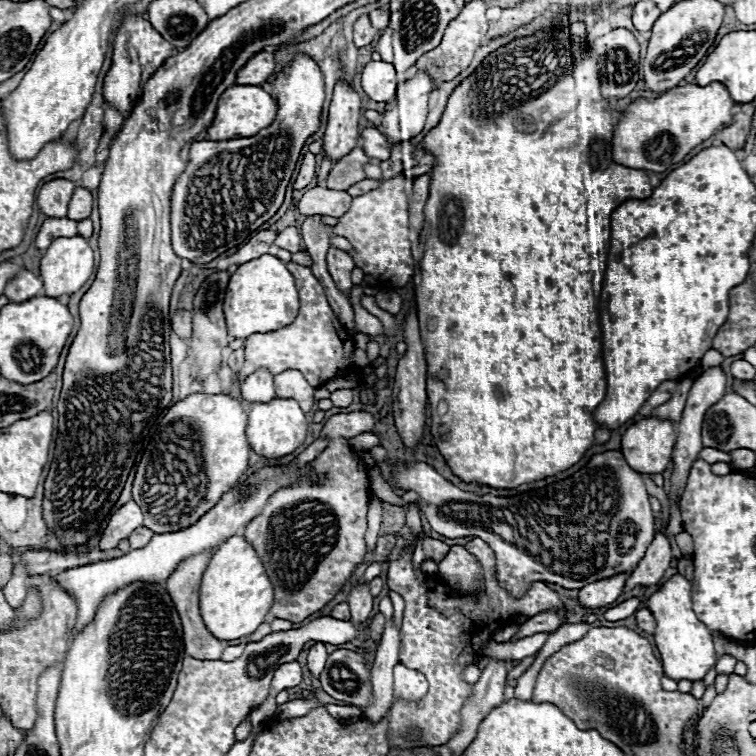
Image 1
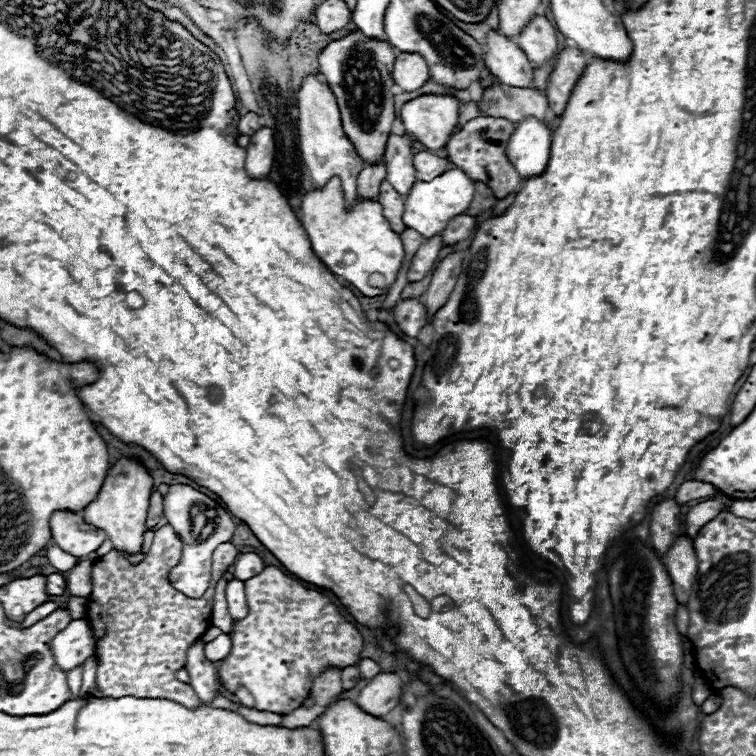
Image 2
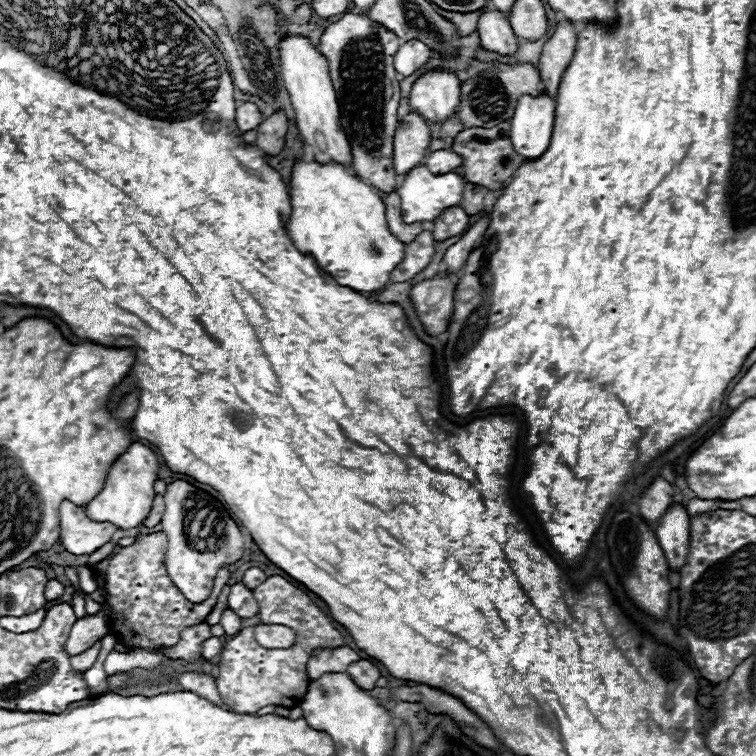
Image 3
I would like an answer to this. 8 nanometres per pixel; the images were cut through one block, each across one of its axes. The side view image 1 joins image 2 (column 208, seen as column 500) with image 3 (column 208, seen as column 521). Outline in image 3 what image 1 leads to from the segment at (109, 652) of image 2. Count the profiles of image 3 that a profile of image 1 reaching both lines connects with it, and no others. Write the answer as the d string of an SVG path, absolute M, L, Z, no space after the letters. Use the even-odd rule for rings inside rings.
M152 534L140 536L146 540L138 540L126 548L122 548L108 564L104 572L104 606L110 610L114 622L112 630L116 638L130 650L158 650L158 648L172 648L180 640L180 632L184 628L202 624L206 616L212 612L222 586L230 578L228 566L222 566L214 578L214 588L210 598L192 604L184 598L184 594L172 584L166 574L166 550L168 550L168 536L166 540L150 540Z

